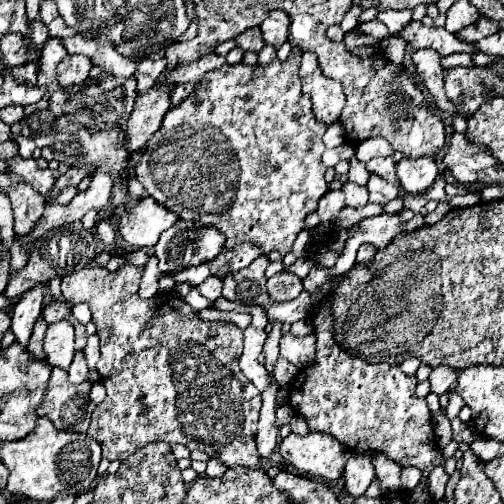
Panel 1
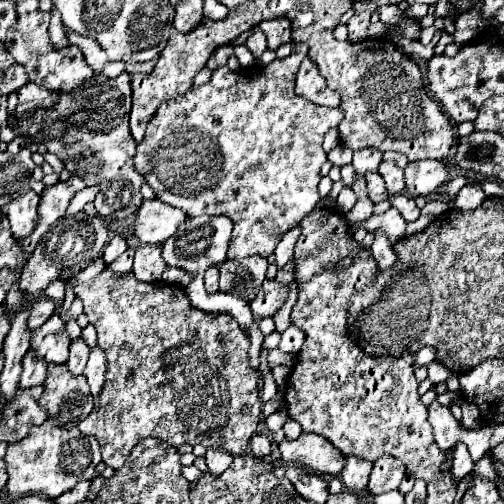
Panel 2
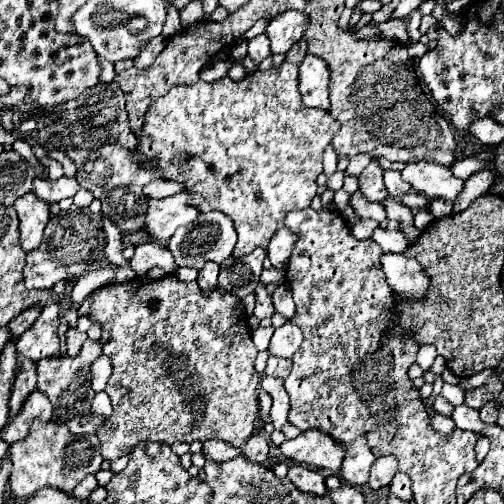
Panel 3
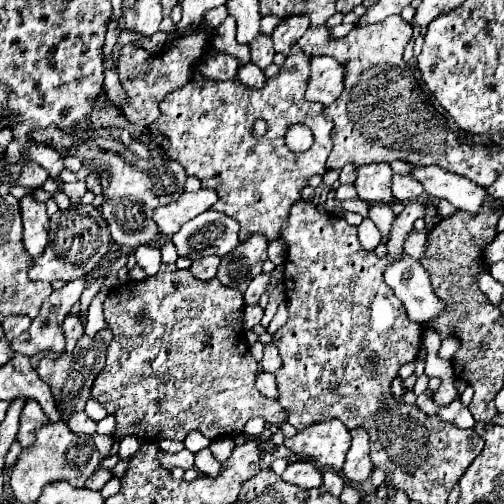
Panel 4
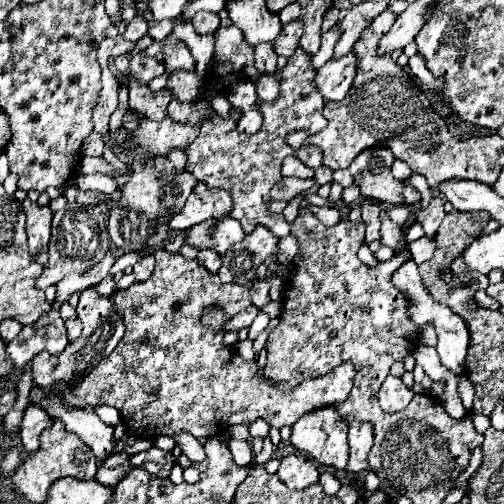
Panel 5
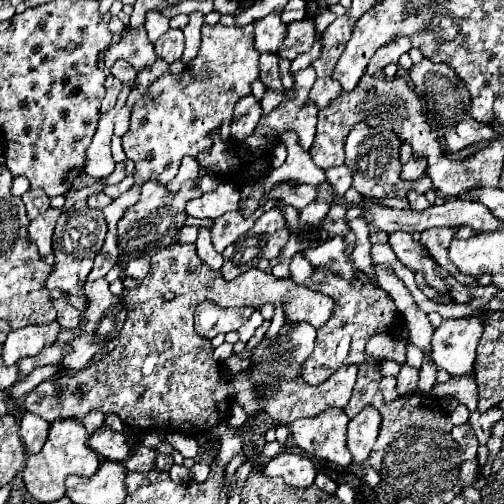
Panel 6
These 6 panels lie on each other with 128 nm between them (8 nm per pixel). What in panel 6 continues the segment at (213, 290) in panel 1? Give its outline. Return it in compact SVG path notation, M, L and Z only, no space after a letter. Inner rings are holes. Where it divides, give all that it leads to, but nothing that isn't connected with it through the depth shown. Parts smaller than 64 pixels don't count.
M200 228L198 240L196 240L196 248L198 248L198 256L202 258L202 262L206 262L212 270L220 270L220 266L222 266L222 256L212 248L208 228Z

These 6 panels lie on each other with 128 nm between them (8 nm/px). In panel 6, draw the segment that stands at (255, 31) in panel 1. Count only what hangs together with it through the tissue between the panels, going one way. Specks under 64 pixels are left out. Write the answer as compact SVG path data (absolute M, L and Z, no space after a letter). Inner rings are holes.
M272 52L260 54L260 80L270 88L270 90L284 90L280 82L280 70L278 70L278 56Z

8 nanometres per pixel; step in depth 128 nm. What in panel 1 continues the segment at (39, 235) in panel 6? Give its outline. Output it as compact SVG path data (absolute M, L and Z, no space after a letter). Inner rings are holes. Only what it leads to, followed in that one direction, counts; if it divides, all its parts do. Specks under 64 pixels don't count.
M14 184L8 190L8 196L14 210L14 232L16 236L24 236L28 234L28 228L32 228L32 224L42 216L46 204L44 196L40 196L28 184Z

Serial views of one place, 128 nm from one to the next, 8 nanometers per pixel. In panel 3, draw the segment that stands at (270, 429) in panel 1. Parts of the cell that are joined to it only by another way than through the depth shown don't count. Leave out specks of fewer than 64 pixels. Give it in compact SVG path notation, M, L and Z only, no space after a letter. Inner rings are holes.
M254 434L248 442L246 442L246 446L244 446L244 454L252 460L252 462L256 462L256 464L262 464L264 460L266 460L266 456L268 456L268 440L264 438L264 436L260 436L260 434Z

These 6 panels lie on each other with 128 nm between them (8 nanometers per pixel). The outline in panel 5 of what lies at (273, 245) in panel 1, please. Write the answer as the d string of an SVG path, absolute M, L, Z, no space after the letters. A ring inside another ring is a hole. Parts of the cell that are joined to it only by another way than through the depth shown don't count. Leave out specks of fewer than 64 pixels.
M300 47L296 48L296 52L288 58L286 66L282 68L278 98L272 104L264 104L262 100L258 100L258 108L264 116L264 126L254 136L240 134L236 130L236 124L242 116L242 112L238 108L232 108L228 118L218 116L212 110L212 106L204 100L180 102L180 100L172 98L166 108L166 112L172 120L190 122L190 124L196 124L198 120L202 120L198 138L186 148L186 168L194 174L196 180L204 182L208 188L218 186L218 188L224 188L230 192L230 196L232 196L230 216L242 224L244 232L252 232L252 228L262 224L278 238L288 236L290 224L286 222L284 214L272 214L268 210L268 204L272 202L270 190L276 182L282 180L282 174L280 174L282 160L286 156L296 156L312 170L318 170L322 166L322 150L320 148L306 146L306 148L294 150L284 142L284 138L290 130L306 130L306 132L314 134L314 132L320 132L322 128L326 128L326 124L328 124L328 120L322 114L324 100L316 92L316 88L312 88L314 76L316 76L316 70L310 62L310 54L304 52Z

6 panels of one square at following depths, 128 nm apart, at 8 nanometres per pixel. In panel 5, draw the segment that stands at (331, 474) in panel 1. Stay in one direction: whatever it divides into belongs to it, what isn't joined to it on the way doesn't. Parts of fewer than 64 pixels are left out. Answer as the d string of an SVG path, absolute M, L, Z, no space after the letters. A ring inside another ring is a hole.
M326 406L314 412L304 414L294 426L292 426L292 436L290 442L296 450L302 450L310 454L318 464L322 466L334 466L334 468L346 468L348 462L348 422L338 416L336 408Z

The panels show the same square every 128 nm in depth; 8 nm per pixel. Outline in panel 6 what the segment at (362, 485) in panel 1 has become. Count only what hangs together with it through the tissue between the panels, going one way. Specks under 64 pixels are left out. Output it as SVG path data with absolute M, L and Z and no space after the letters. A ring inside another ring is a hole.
M364 408L356 418L348 424L348 450L352 454L352 462L362 464L368 454L372 452L372 446L378 436L378 426L382 422L382 416L376 408Z

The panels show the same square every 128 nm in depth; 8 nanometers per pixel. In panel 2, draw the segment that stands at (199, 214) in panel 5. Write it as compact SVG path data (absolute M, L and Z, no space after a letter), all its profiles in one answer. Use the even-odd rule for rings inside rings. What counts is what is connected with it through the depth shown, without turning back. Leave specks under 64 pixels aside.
M142 200L134 218L134 236L144 244L162 244L182 224L186 214L162 200Z

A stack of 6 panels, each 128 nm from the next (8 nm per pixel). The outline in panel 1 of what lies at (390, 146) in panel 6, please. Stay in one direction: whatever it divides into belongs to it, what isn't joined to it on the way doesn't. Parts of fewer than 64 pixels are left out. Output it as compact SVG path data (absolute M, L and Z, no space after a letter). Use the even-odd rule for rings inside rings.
M370 176L368 180L368 190L370 190L370 202L372 204L386 204L394 200L400 194L400 186L382 180L380 176Z

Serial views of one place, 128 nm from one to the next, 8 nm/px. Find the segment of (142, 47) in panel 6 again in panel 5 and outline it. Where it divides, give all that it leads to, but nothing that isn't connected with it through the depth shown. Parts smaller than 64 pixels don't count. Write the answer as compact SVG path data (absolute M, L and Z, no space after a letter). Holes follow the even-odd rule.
M136 15L126 26L126 38L128 40L138 40L147 33L148 29L148 20L144 16Z

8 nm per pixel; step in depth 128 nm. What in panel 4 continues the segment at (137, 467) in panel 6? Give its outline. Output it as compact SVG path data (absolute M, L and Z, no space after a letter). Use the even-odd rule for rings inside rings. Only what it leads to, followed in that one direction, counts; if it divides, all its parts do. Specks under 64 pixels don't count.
M98 468L88 480L86 480L86 484L84 484L84 488L88 488L88 490L102 490L102 486L108 482L112 478L112 474L110 474L110 470L104 470L104 468Z

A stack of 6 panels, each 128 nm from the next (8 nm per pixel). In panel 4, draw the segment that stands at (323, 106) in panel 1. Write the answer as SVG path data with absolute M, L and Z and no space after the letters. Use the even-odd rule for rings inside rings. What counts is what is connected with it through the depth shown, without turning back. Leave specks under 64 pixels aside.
M328 56L310 58L310 76L304 94L308 102L320 102L324 106L330 106L340 96L342 86L344 86L344 70L336 60Z

